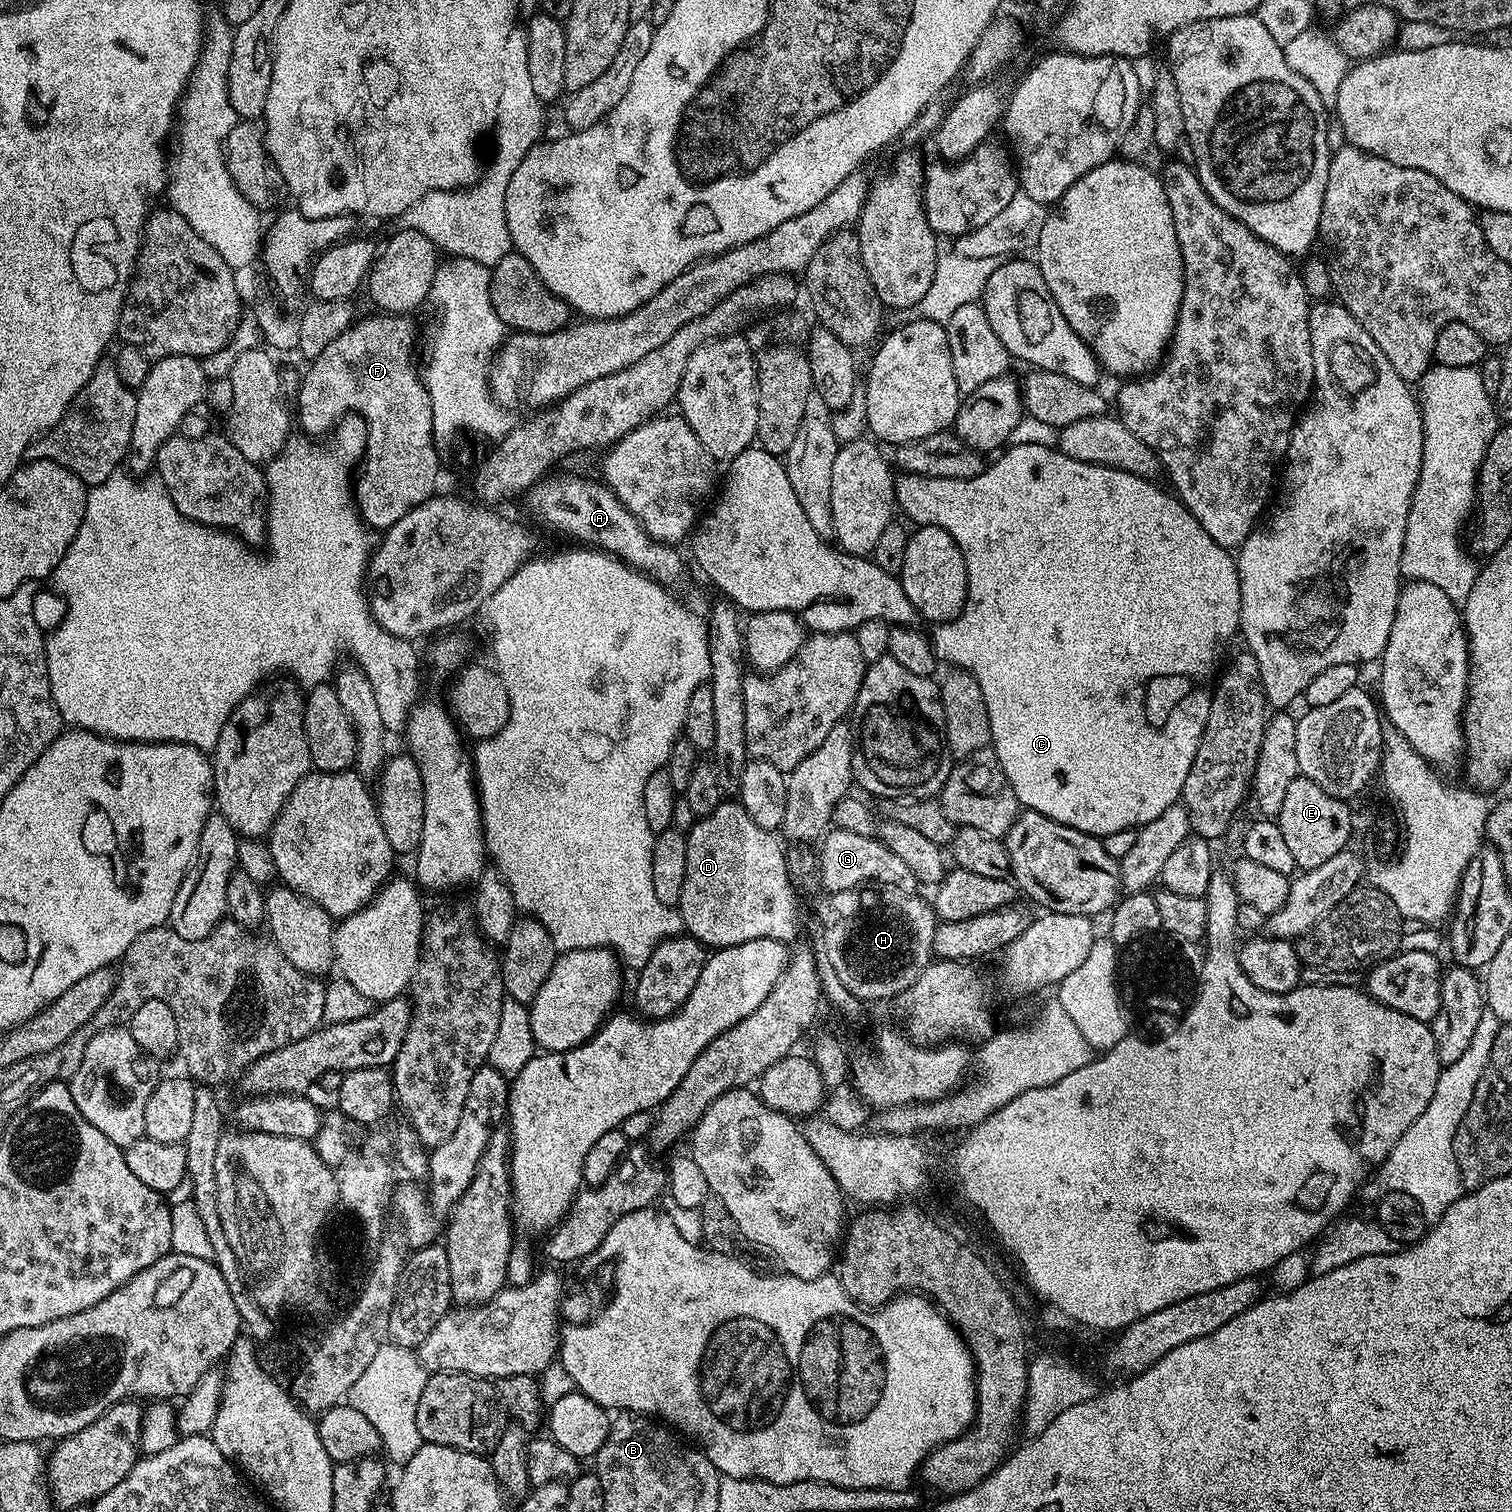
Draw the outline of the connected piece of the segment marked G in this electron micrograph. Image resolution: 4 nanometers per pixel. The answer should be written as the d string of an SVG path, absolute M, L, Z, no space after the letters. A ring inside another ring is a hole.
M833 827L824 833L818 848L818 877L824 883L825 893L831 894L861 887L869 882L873 884L889 884L903 892L915 893L918 881L914 870L897 858L892 851L886 850L884 843L876 836L850 834L850 830Z

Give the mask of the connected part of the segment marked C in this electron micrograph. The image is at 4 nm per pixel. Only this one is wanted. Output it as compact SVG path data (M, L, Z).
M1013 444L1007 450L1001 451L996 458L997 460L993 464L991 461L984 471L979 472L977 476L971 476L965 480L934 478L933 476L909 476L907 474L897 475L894 480L896 503L899 511L901 513L904 511L913 520L913 525L933 524L942 530L946 530L946 534L950 534L950 538L954 538L958 550L962 550L962 558L966 562L968 597L957 620L952 620L948 624L941 624L935 629L936 659L943 663L945 660L946 663L952 664L948 666L955 666L957 669L968 672L978 682L978 686L982 686L982 698L986 698L986 714L990 714L990 730L992 731L990 747L995 750L998 762L1002 766L1002 770L1006 774L1006 778L1021 806L1027 811L1037 812L1054 822L1062 822L1074 830L1085 832L1097 838L1103 838L1106 834L1114 834L1114 830L1126 830L1127 828L1139 830L1145 824L1154 822L1154 818L1158 818L1162 814L1162 810L1166 810L1171 804L1177 803L1183 797L1186 774L1190 774L1190 765L1194 763L1194 754L1198 754L1198 746L1202 742L1202 730L1206 730L1206 718L1210 714L1212 689L1218 676L1218 665L1221 663L1220 655L1223 654L1224 647L1235 636L1237 639L1240 627L1240 575L1236 569L1233 553L1229 549L1218 546L1218 542L1214 542L1214 538L1210 538L1210 534L1206 534L1206 530L1202 530L1202 526L1196 521L1194 514L1190 514L1188 507L1171 491L1165 490L1163 492L1158 486L1159 483L1124 472L1120 468L1107 468L1101 464L1078 462L1074 458L1062 454L1056 448L1047 448L1046 446Z

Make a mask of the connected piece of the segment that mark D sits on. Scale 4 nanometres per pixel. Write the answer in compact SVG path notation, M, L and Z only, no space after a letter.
M721 802L718 810L714 810L714 814L699 817L696 825L686 835L688 837L686 842L686 882L682 882L682 898L678 905L680 916L684 920L684 932L712 950L738 946L742 942L750 942L758 938L791 941L791 936L796 932L796 923L800 920L800 908L796 905L796 892L792 889L794 876L788 871L788 853L785 845L780 845L781 837L771 828L758 826L758 822L754 822L754 818L750 818L744 805L739 802Z

